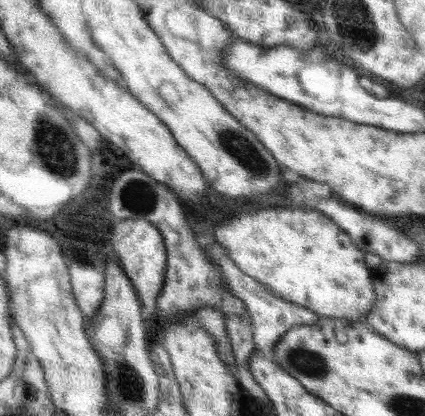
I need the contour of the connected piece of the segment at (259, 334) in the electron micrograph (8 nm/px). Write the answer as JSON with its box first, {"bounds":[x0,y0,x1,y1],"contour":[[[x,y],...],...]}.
{"bounds":[213,259,318,353],"contour":[[[231,259],[215,260],[213,264],[222,271],[221,275],[223,275],[227,287],[229,287],[229,293],[243,301],[254,328],[254,340],[258,350],[264,349],[266,352],[271,353],[273,346],[276,346],[288,330],[295,328],[295,326],[312,325],[318,319],[313,310],[307,310],[305,306],[293,304],[293,302],[274,295],[261,281],[243,273]]]}

